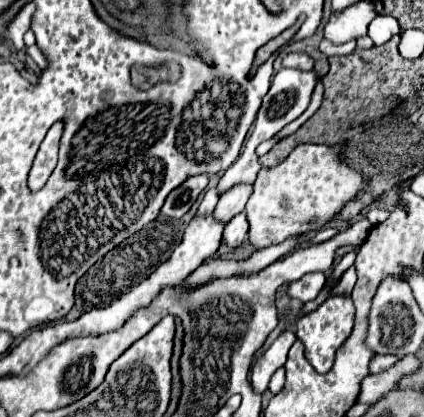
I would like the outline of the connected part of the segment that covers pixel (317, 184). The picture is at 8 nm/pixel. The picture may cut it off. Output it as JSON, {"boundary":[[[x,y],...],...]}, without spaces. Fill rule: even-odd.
{"boundary":[[[300,145],[290,155],[274,165],[262,167],[254,193],[246,203],[246,215],[250,223],[250,243],[254,247],[270,247],[296,235],[306,235],[326,227],[346,203],[360,197],[366,191],[366,179],[360,171],[350,169],[340,161],[342,147],[338,145]]]}

